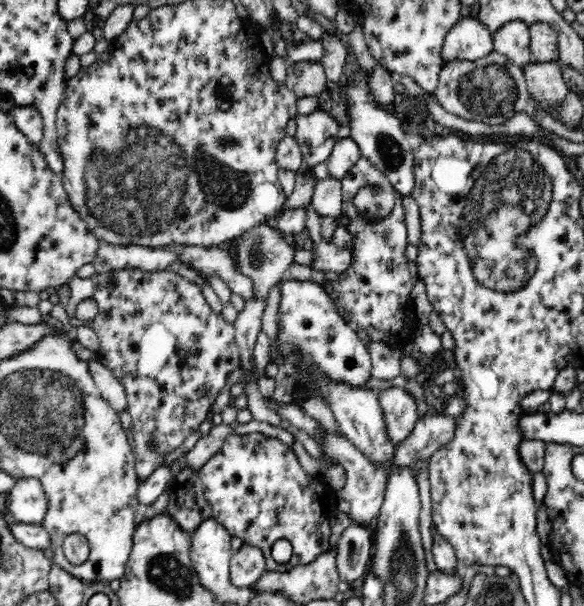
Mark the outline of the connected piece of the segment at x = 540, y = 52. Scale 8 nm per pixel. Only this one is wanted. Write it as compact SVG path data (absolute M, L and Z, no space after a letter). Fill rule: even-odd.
M549 22L530 24L530 51L536 62L559 61L558 35Z

